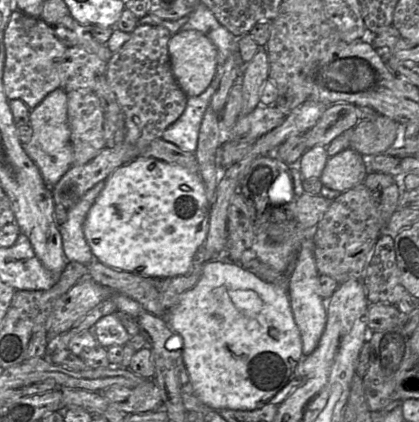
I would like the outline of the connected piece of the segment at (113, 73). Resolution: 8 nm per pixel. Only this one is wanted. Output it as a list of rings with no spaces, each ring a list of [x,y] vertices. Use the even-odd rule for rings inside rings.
[[[138,25],[129,40],[107,61],[105,77],[123,112],[125,136],[122,142],[104,148],[85,165],[72,165],[51,188],[55,206],[71,209],[88,190],[105,181],[114,170],[141,156],[144,149],[161,138],[164,130],[182,114],[187,96],[171,69],[168,50],[171,37],[172,34],[163,27]]]

